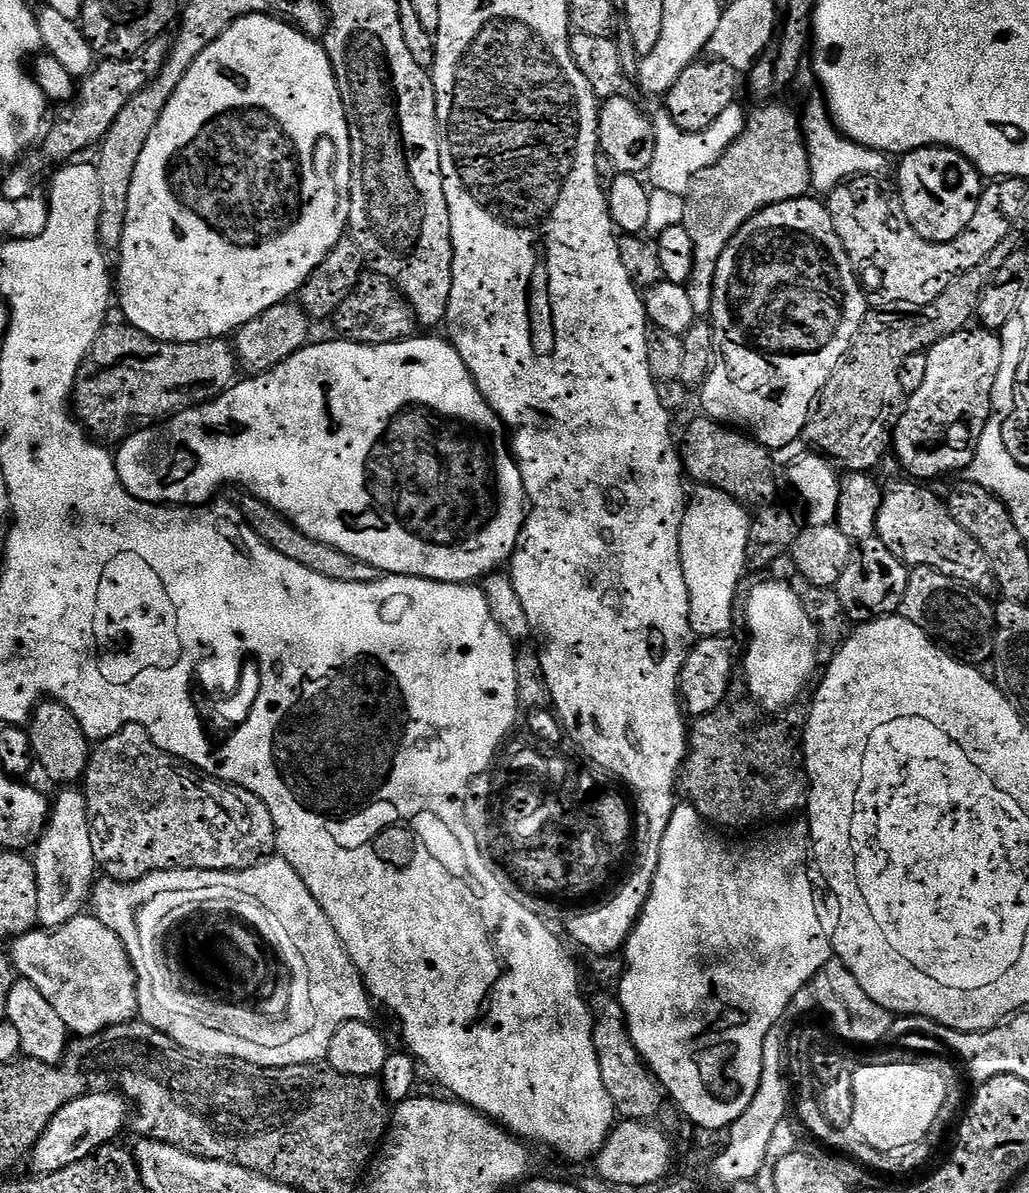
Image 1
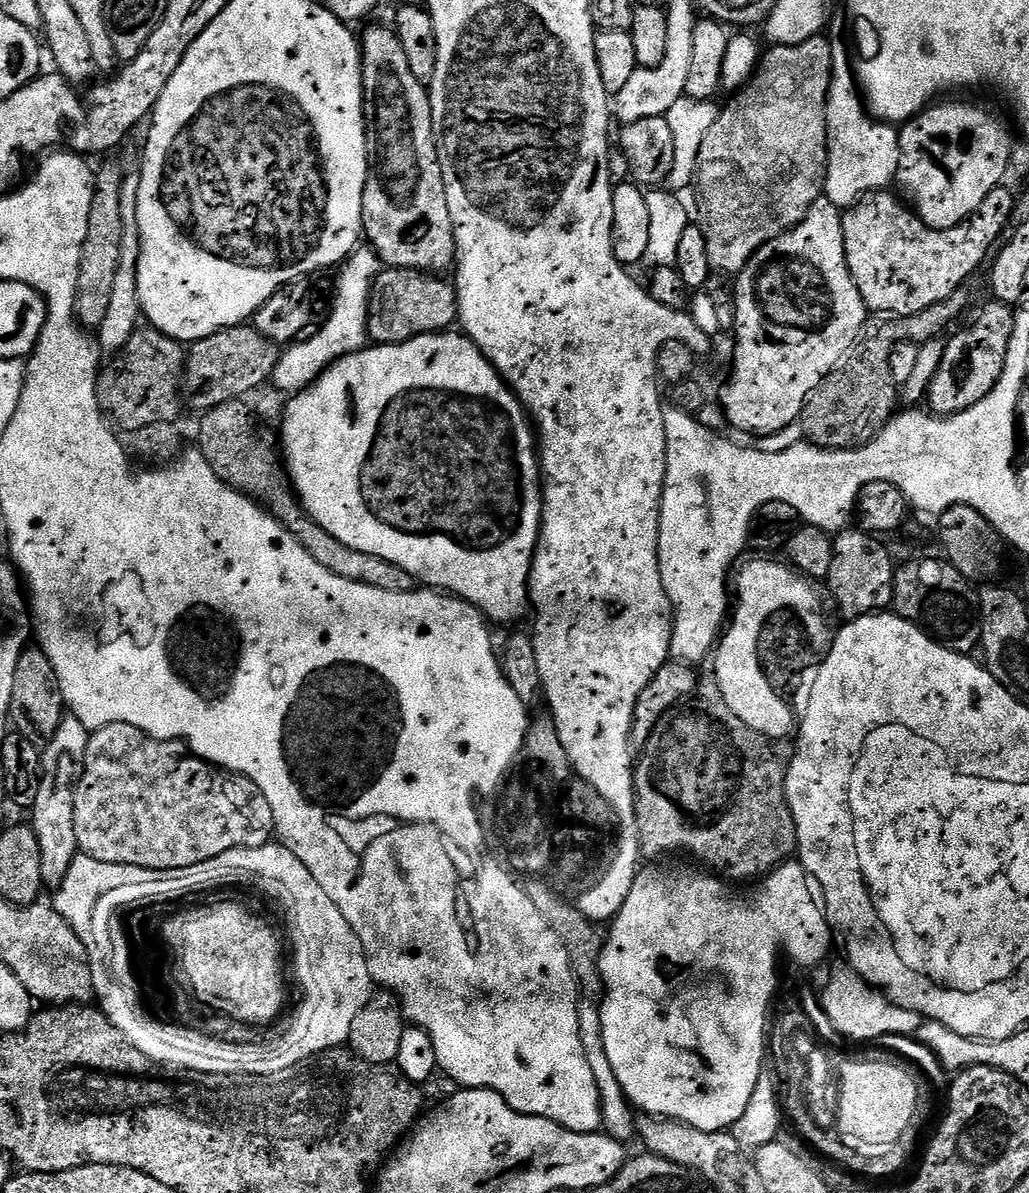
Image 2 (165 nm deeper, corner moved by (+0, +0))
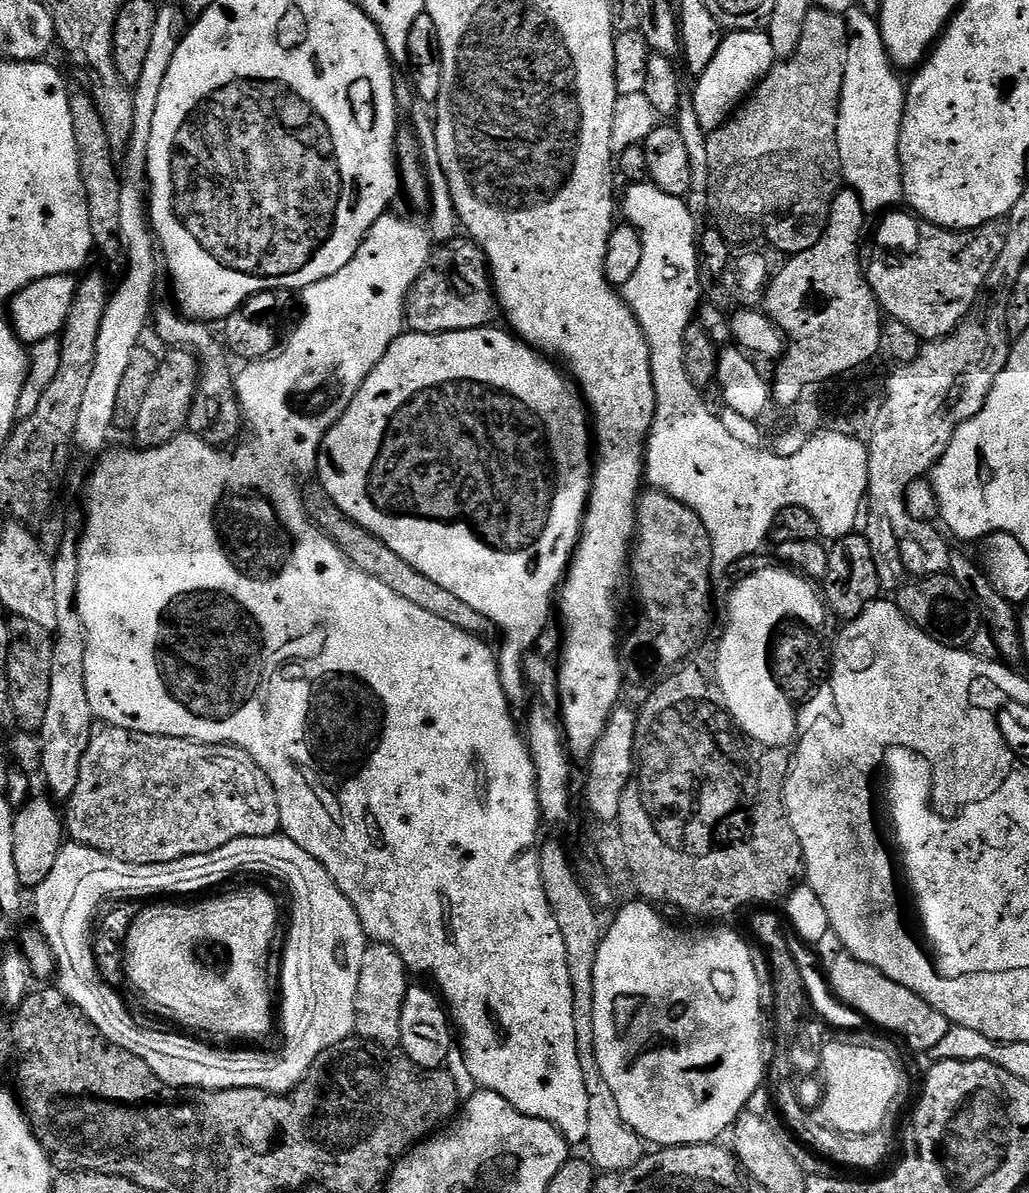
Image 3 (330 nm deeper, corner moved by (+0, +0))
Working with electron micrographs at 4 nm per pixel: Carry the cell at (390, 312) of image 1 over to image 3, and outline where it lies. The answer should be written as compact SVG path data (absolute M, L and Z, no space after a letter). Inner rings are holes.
M455 238L441 243L426 262L422 274L412 283L404 305L404 319L413 332L422 334L442 334L443 332L465 332L475 328L487 328L498 316L496 290L492 287L492 274L484 252L471 238Z

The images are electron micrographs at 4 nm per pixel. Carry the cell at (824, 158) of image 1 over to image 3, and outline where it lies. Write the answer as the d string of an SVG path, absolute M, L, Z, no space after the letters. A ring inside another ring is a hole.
M854 7L846 14L846 19L850 59L838 118L840 171L843 183L851 191L868 196L868 204L884 206L884 200L904 194L904 175L900 173L900 127L906 88L896 77L897 69L889 57L877 17Z

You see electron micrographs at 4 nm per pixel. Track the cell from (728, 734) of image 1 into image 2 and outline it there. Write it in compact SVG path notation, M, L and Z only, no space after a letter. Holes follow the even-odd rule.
M729 708L719 709L720 724L696 712L680 711L668 712L659 720L643 741L644 749L639 749L634 764L641 853L648 857L663 852L689 852L701 860L696 862L732 882L752 882L767 876L797 851L796 823L784 789L788 773L785 757L780 757L769 737L746 726Z

